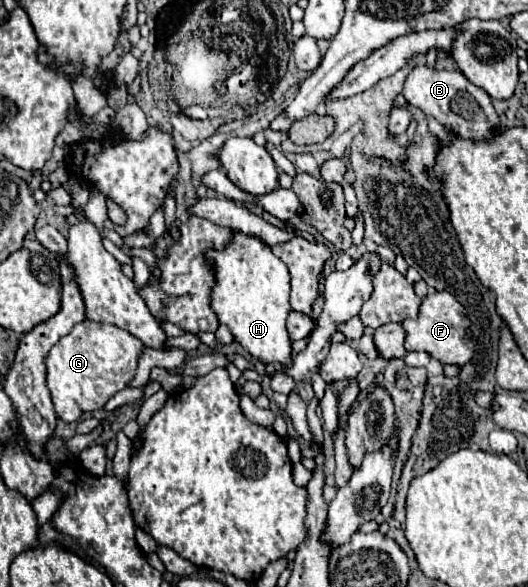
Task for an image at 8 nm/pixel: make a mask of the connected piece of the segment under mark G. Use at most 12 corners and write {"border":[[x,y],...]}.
{"border":[[74,326],[46,358],[58,418],[76,422],[130,386],[142,342]]}

